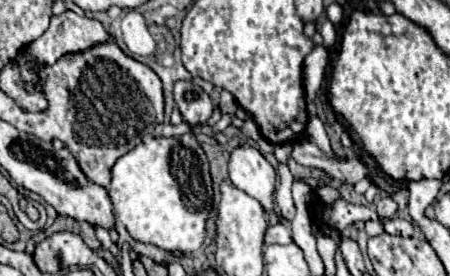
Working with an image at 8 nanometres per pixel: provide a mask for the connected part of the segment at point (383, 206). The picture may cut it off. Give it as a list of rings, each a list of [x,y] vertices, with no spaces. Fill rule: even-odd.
[[[384,196],[384,198],[380,198],[380,200],[376,202],[376,210],[378,210],[378,216],[380,216],[380,218],[390,218],[390,216],[394,216],[394,212],[396,212],[396,202],[394,202],[392,198]]]

